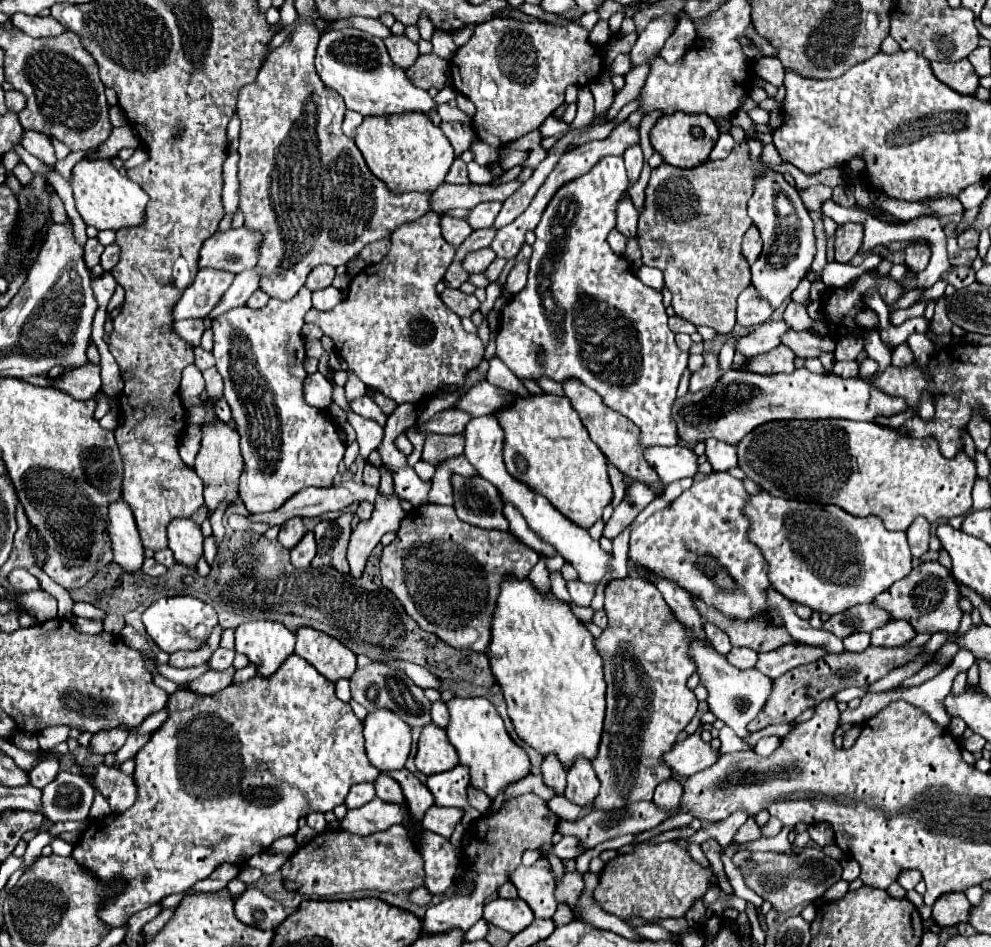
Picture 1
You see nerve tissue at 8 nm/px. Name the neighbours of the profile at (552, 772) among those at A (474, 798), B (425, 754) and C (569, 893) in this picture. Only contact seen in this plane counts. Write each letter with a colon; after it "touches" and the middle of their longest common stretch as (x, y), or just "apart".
A: apart
B: apart
C: apart

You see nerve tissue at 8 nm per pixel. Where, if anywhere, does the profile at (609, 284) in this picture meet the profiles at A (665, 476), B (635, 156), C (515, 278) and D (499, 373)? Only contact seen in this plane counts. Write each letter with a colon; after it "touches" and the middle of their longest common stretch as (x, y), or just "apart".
A: touches (661, 445)
B: touches (625, 169)
C: touches (525, 283)
D: touches (508, 368)

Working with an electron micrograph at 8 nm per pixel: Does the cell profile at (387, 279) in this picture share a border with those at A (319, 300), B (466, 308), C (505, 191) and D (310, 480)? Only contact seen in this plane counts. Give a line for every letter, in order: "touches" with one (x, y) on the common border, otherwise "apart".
A: touches (327, 309)
B: touches (447, 307)
C: touches (435, 212)
D: touches (305, 314)

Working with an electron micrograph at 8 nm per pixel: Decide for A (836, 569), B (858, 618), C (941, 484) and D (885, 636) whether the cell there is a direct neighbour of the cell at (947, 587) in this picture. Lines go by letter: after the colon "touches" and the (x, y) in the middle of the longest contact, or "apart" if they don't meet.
A: touches (891, 585)
B: touches (883, 608)
C: apart
D: touches (906, 623)

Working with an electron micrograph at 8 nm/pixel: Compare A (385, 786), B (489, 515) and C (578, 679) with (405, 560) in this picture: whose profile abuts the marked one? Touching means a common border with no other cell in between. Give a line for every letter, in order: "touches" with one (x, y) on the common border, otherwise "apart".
A: apart
B: touches (474, 524)
C: touches (495, 607)

